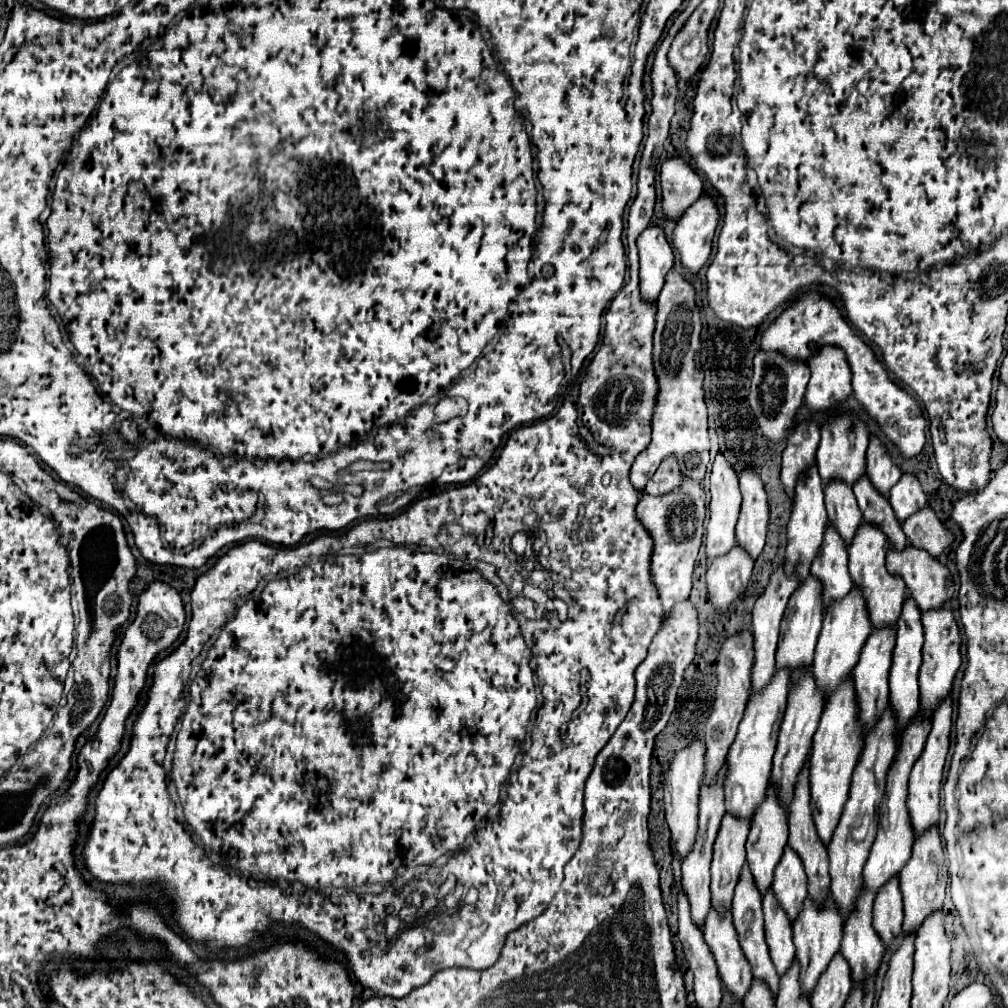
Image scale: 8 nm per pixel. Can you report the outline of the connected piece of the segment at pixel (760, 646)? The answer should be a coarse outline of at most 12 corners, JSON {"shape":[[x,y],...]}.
{"shape":[[782,566],[752,610],[752,692],[774,676],[780,622],[796,578]]}

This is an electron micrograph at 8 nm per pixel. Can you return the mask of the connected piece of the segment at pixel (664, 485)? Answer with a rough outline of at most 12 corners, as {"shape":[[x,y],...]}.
{"shape":[[664,460],[648,492],[658,496],[684,482],[676,460]]}

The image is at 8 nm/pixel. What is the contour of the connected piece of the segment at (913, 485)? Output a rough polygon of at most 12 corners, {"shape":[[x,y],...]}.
{"shape":[[904,474],[890,490],[898,522],[926,506],[914,476]]}

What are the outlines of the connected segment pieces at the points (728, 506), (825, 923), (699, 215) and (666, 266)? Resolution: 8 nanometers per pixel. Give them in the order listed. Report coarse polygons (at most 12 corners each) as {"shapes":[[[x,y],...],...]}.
{"shapes":[[[716,456],[710,476],[706,560],[736,544],[740,490],[734,468]],[[806,898],[794,922],[804,996],[840,952],[842,918]],[[704,194],[678,220],[672,244],[682,266],[708,260],[718,216]],[[660,228],[638,238],[640,294],[656,302],[664,276],[674,264]]]}

